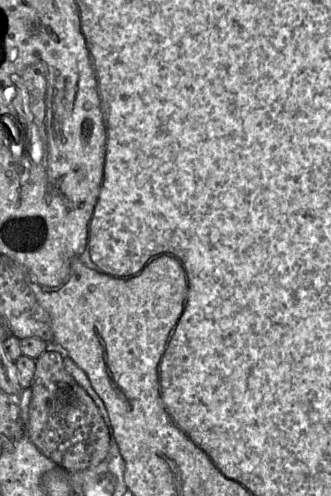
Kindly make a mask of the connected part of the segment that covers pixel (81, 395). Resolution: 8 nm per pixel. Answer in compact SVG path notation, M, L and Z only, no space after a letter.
M49 347L35 360L27 437L49 459L69 473L100 465L110 450L109 430L93 399L66 370L63 357Z

